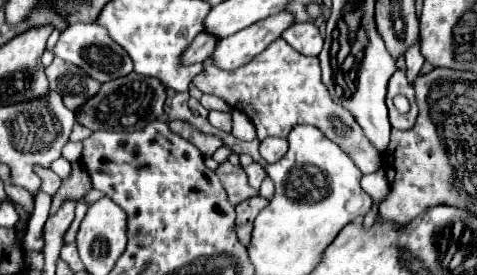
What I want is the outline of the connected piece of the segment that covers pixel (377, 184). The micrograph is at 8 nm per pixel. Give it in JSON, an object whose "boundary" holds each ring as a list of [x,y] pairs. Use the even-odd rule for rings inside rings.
{"boundary":[[[379,169],[379,171],[371,173],[371,175],[363,175],[361,187],[363,187],[363,191],[367,191],[371,195],[375,205],[381,203],[389,195],[389,183],[385,179],[385,171],[383,169]]]}

